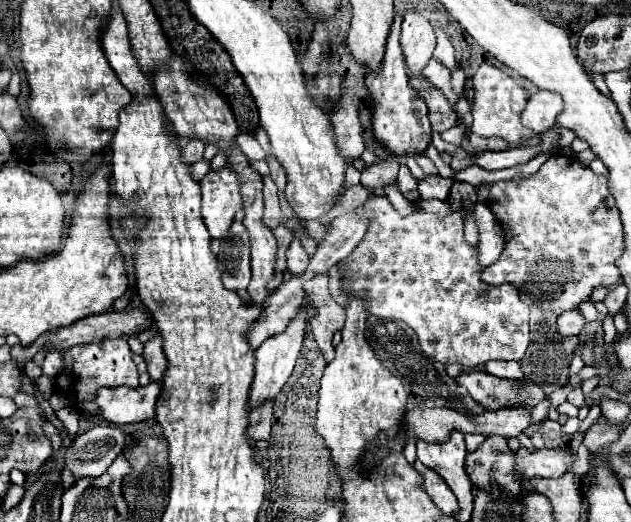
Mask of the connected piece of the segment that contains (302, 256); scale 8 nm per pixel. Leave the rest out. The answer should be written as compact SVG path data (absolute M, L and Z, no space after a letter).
M293 241L287 249L287 271L291 275L301 275L301 273L305 273L307 263L309 263L309 255L305 253L305 249L301 247L299 241Z

